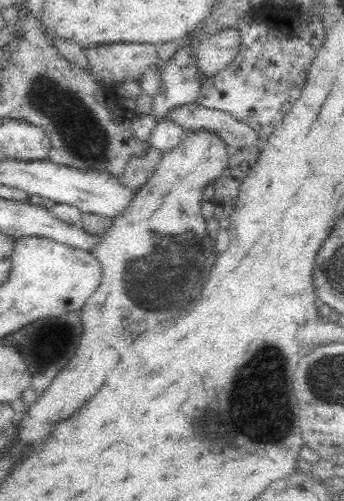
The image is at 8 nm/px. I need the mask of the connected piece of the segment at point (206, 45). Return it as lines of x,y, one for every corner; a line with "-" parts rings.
224,28
198,42
196,66
203,77
210,77
222,71
238,54
240,32
238,28

